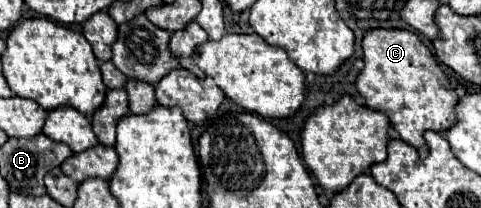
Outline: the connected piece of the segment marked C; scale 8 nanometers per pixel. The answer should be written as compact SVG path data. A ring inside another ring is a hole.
M372 28L362 38L364 68L356 76L356 90L366 100L366 106L378 110L390 118L390 124L400 138L420 150L426 156L424 130L444 132L454 124L454 106L458 102L456 92L440 68L436 56L420 42L420 38L402 28Z

